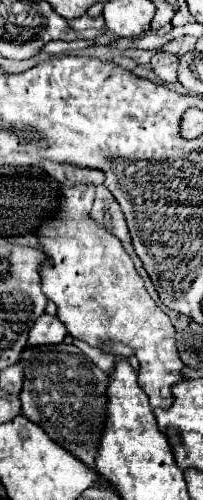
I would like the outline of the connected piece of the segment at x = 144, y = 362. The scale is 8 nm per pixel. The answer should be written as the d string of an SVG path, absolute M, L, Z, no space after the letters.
M71 186L61 188L61 192L65 198L57 218L39 228L41 250L49 256L49 262L41 268L43 294L57 304L57 314L73 338L93 348L103 348L111 342L133 348L139 360L139 386L149 396L151 408L173 406L171 386L185 378L185 364L179 358L169 316L149 296L119 238L89 218L95 186Z

